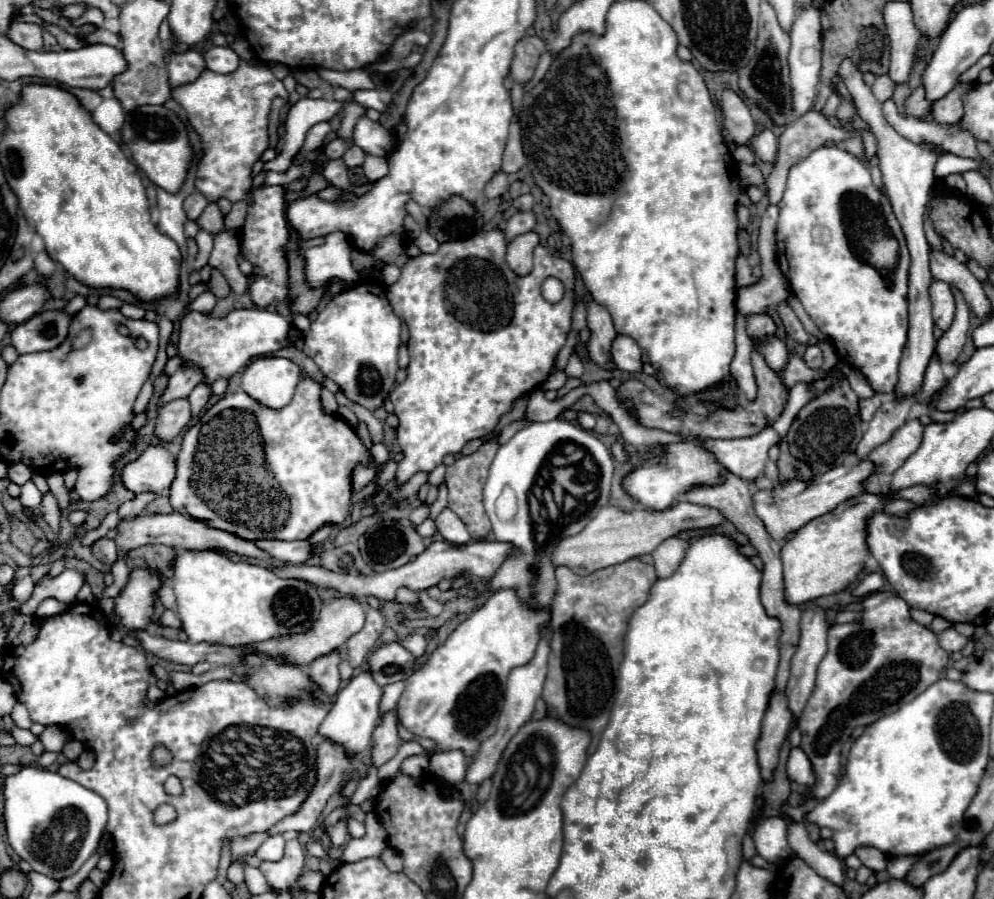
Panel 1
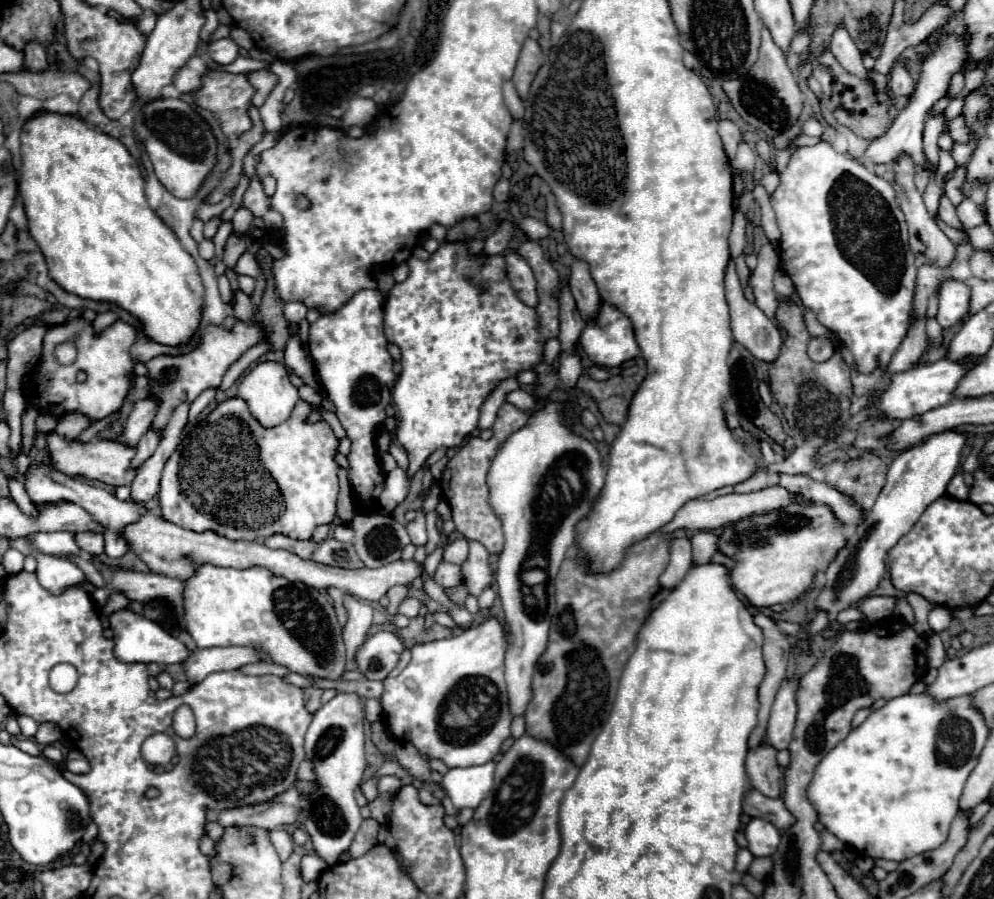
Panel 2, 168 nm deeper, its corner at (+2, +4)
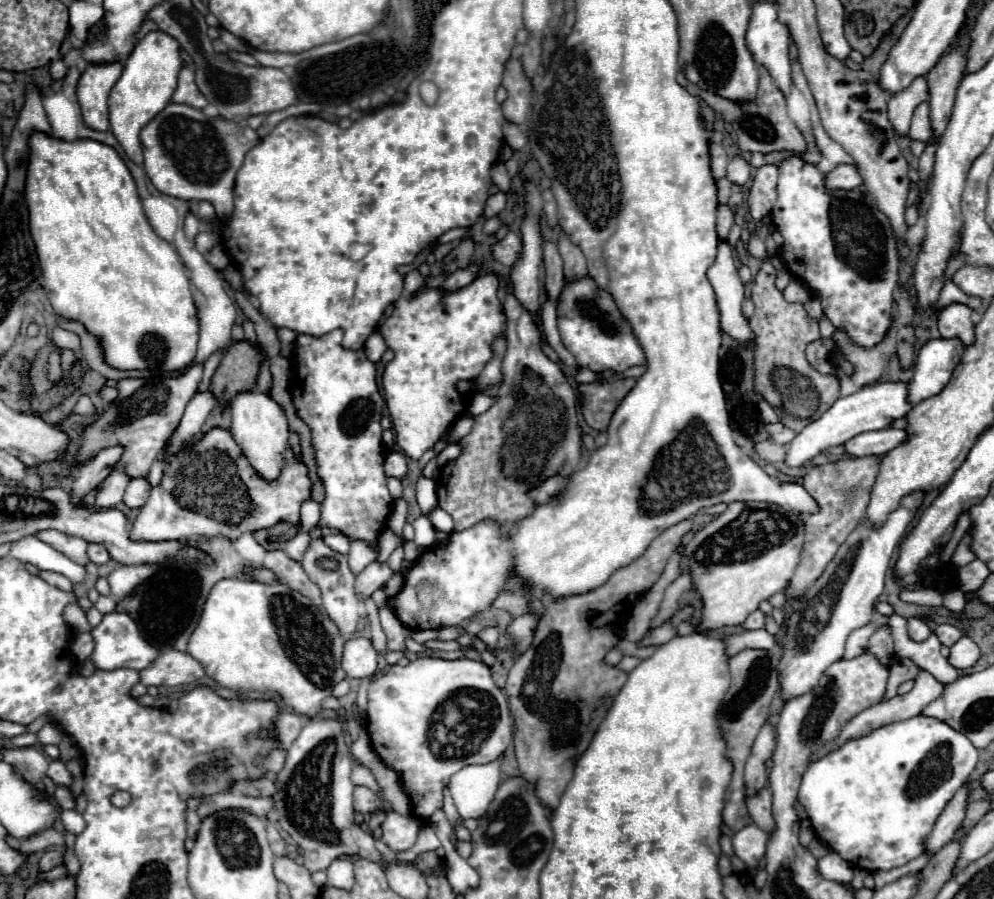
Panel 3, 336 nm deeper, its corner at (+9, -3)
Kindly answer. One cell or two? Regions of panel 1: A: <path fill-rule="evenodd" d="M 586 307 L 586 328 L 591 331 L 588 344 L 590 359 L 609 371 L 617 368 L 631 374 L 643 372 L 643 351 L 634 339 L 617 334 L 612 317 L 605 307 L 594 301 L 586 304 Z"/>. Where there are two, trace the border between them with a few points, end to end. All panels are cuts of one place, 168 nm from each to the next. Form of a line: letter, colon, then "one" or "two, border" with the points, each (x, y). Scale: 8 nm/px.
A: two, border (618, 335), (612, 341), (610, 349), (611, 359), (616, 367)

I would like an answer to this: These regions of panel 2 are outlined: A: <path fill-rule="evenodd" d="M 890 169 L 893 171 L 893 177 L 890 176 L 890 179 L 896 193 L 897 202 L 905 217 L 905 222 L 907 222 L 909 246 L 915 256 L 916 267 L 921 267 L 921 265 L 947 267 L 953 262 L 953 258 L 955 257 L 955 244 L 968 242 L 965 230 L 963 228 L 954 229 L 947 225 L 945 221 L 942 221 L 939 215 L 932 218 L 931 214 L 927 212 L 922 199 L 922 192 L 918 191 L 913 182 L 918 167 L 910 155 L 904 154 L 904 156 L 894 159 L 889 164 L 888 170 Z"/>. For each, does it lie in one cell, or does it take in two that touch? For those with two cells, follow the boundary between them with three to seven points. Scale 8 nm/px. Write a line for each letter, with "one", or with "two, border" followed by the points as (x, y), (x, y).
A: two, border (934, 218), (936, 224), (954, 244)

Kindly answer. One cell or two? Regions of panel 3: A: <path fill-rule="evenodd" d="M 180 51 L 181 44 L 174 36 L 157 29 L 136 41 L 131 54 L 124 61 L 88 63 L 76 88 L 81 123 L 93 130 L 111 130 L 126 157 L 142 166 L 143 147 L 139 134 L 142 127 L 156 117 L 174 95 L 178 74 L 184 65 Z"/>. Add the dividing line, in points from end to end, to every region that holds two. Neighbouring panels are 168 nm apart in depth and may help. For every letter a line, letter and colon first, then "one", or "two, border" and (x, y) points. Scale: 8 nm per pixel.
A: two, border (124, 61), (121, 73), (109, 91), (107, 100), (109, 129)

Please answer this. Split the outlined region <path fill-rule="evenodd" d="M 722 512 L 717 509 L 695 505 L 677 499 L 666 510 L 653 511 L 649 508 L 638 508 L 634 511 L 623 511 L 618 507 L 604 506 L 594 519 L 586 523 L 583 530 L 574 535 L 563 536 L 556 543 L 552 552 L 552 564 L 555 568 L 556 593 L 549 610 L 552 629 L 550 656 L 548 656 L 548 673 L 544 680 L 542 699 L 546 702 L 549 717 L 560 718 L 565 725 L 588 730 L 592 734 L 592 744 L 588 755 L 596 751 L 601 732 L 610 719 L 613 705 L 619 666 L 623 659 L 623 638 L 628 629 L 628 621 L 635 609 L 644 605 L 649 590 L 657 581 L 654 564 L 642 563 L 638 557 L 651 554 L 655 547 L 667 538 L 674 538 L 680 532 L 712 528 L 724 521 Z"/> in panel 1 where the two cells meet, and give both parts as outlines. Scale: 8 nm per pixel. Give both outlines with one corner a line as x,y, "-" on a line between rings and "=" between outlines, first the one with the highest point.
680,499
661,511
642,507
627,512
618,507
604,506
595,514
594,519
586,523
583,530
560,538
552,552
552,564
570,567
576,575
591,575
592,572
604,567
619,565
646,553
651,554
662,541
674,538
682,531
712,528
724,519
722,512
717,509
695,505
=
638,558
628,559
625,563
604,567
591,575
580,576
570,567
556,566
556,593
549,610
552,629
550,656
548,656
548,673
544,680
542,699
546,702
549,717
560,718
565,725
588,730
592,734
592,744
588,755
596,751
601,732
610,719
613,705
619,666
623,659
623,638
628,629
628,621
635,609
644,605
649,590
657,581
654,564
642,563

